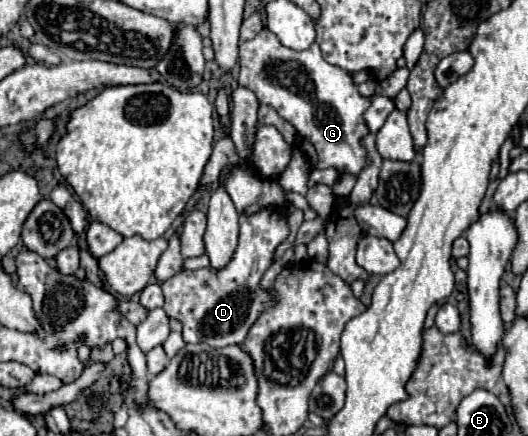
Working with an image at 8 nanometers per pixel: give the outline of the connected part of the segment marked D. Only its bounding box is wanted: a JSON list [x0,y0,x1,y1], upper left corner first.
[162,208,290,346]

